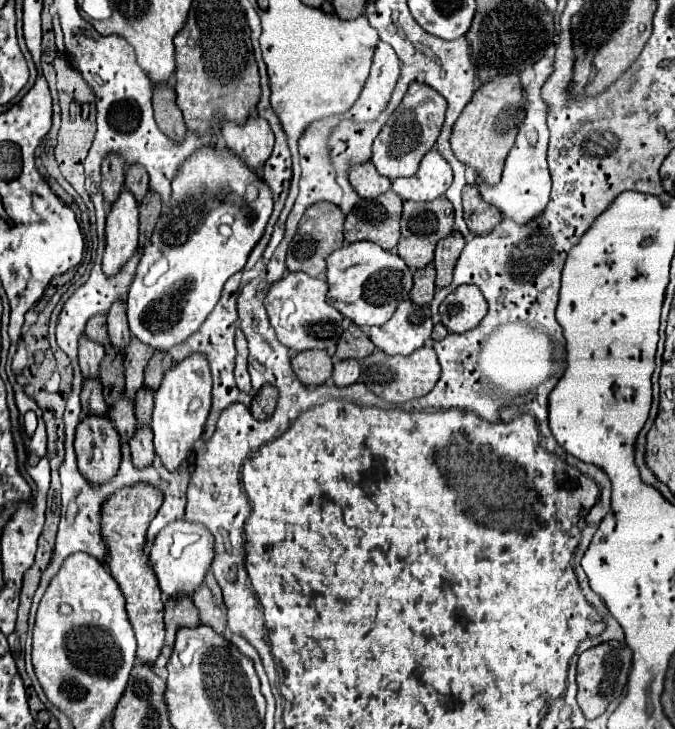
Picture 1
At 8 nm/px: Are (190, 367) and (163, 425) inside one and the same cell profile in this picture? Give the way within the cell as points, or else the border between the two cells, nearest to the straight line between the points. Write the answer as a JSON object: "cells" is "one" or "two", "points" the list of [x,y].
{"cells":"one","points":[[175,414]]}

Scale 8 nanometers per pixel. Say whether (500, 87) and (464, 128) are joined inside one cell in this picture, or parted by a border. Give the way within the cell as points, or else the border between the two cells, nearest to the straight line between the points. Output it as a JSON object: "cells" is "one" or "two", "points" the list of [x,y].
{"cells":"one","points":[[491,110],[476,127]]}

